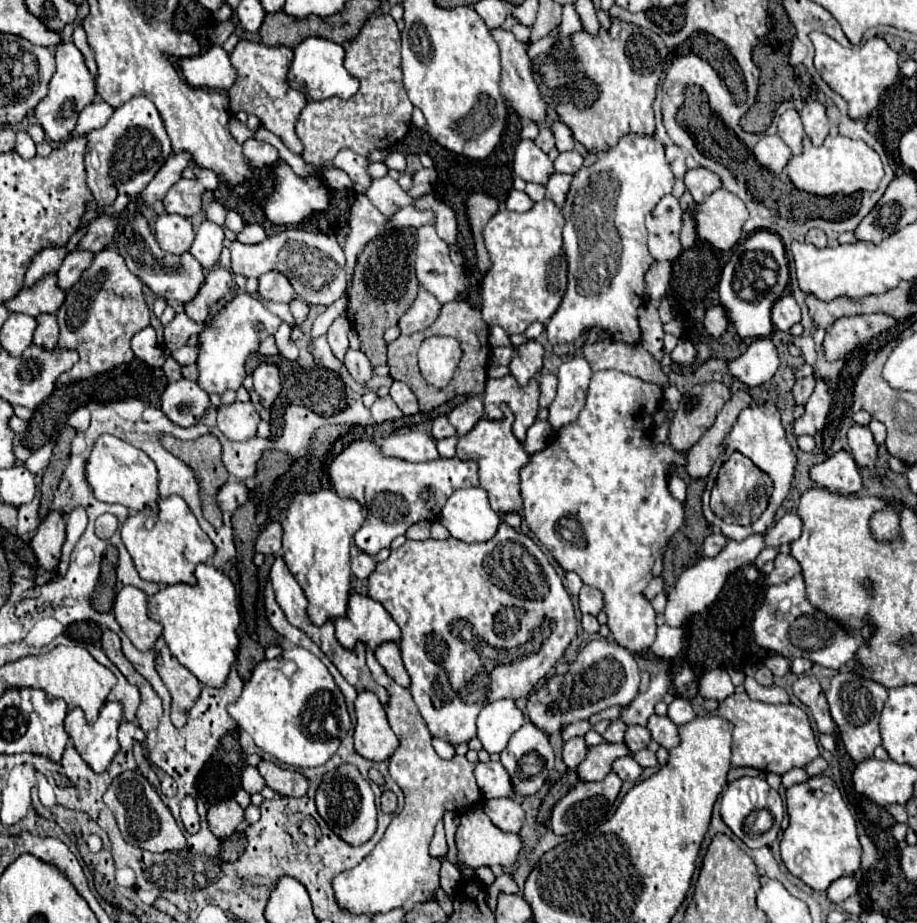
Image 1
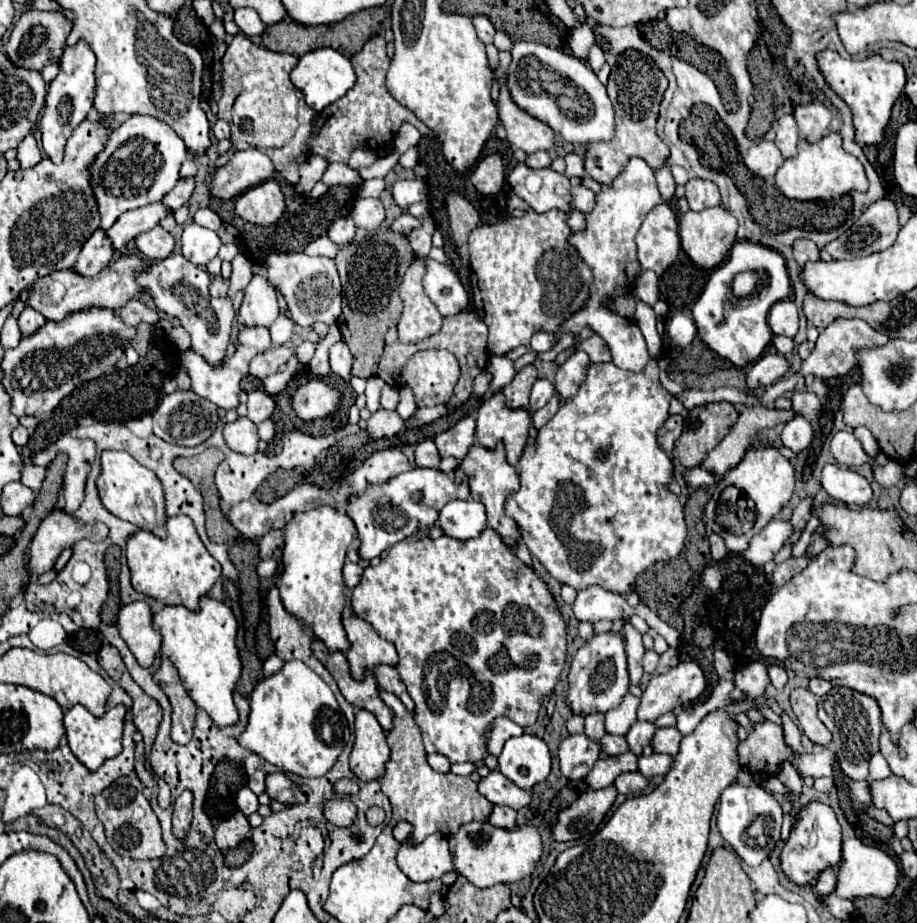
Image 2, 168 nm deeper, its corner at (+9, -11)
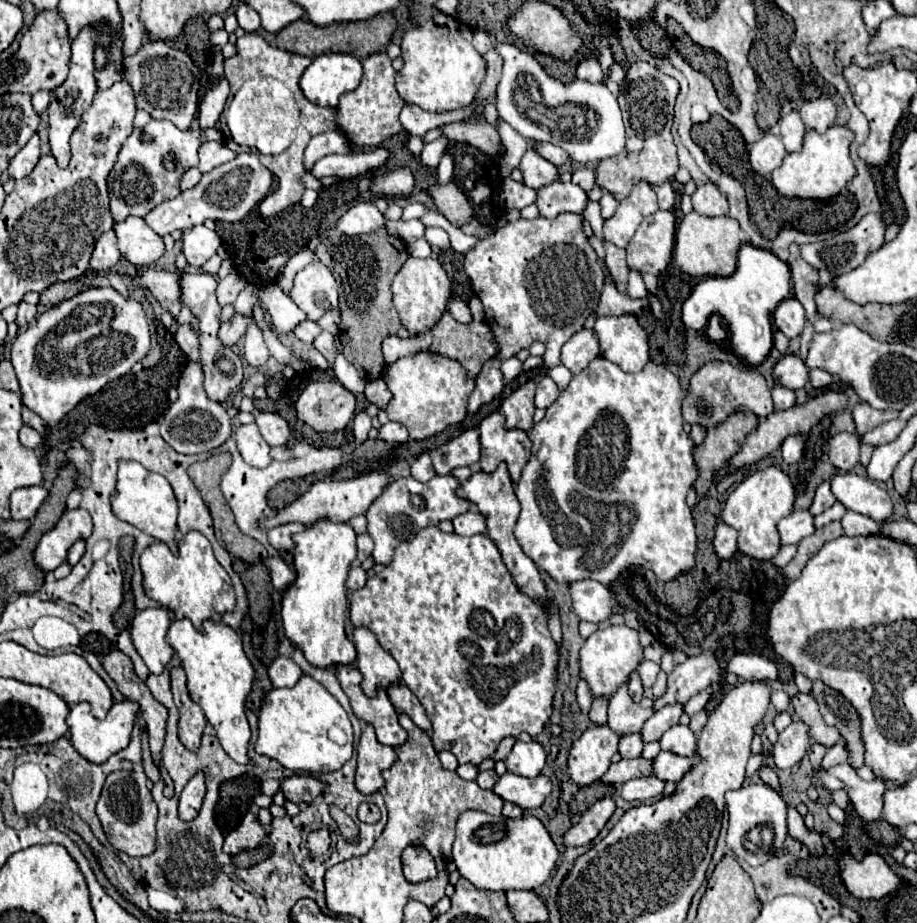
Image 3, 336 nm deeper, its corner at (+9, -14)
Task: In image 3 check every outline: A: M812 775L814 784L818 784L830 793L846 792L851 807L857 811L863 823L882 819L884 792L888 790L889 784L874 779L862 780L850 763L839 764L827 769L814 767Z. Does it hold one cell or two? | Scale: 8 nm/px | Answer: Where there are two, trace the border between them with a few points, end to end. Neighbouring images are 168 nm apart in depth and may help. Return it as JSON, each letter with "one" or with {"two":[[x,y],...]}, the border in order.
{"A":"one"}

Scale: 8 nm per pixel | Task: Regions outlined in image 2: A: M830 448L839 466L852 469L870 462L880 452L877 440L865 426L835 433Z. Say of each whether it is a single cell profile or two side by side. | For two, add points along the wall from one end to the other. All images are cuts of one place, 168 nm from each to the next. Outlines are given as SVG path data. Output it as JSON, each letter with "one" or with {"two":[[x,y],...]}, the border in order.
{"A":{"two":[[852,430],[862,449],[870,458]]}}

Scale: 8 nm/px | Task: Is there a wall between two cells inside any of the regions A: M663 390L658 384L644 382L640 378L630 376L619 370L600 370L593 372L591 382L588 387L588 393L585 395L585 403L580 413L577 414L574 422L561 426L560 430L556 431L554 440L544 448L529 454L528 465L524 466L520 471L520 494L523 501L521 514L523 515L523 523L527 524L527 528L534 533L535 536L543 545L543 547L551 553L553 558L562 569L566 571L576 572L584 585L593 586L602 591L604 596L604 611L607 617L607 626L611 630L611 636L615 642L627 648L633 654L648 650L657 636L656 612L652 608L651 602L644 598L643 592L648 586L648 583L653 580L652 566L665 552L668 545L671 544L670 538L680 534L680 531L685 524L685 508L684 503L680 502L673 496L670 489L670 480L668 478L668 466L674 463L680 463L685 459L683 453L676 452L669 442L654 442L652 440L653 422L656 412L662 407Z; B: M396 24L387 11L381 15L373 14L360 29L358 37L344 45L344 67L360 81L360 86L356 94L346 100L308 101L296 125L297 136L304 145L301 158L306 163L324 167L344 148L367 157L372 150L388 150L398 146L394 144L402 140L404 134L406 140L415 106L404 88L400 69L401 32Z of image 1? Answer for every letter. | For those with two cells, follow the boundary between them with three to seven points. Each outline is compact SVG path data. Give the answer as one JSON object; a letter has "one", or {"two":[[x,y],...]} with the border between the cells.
{"A":"one","B":"one"}

